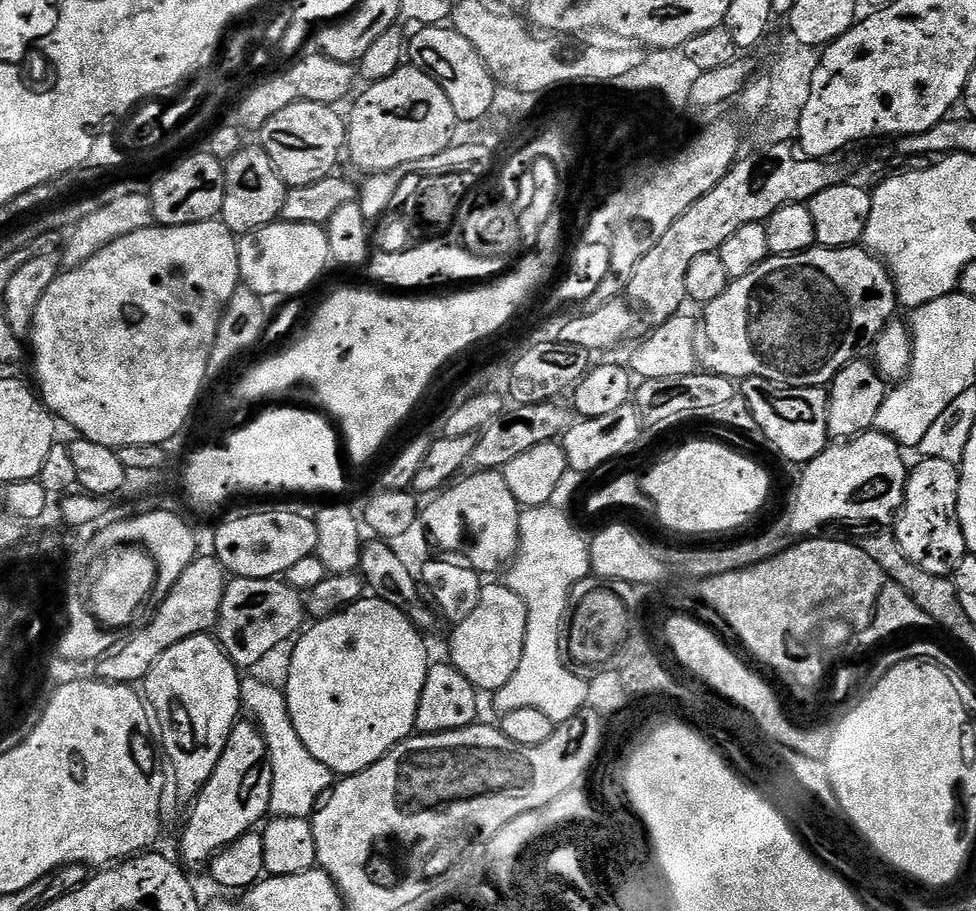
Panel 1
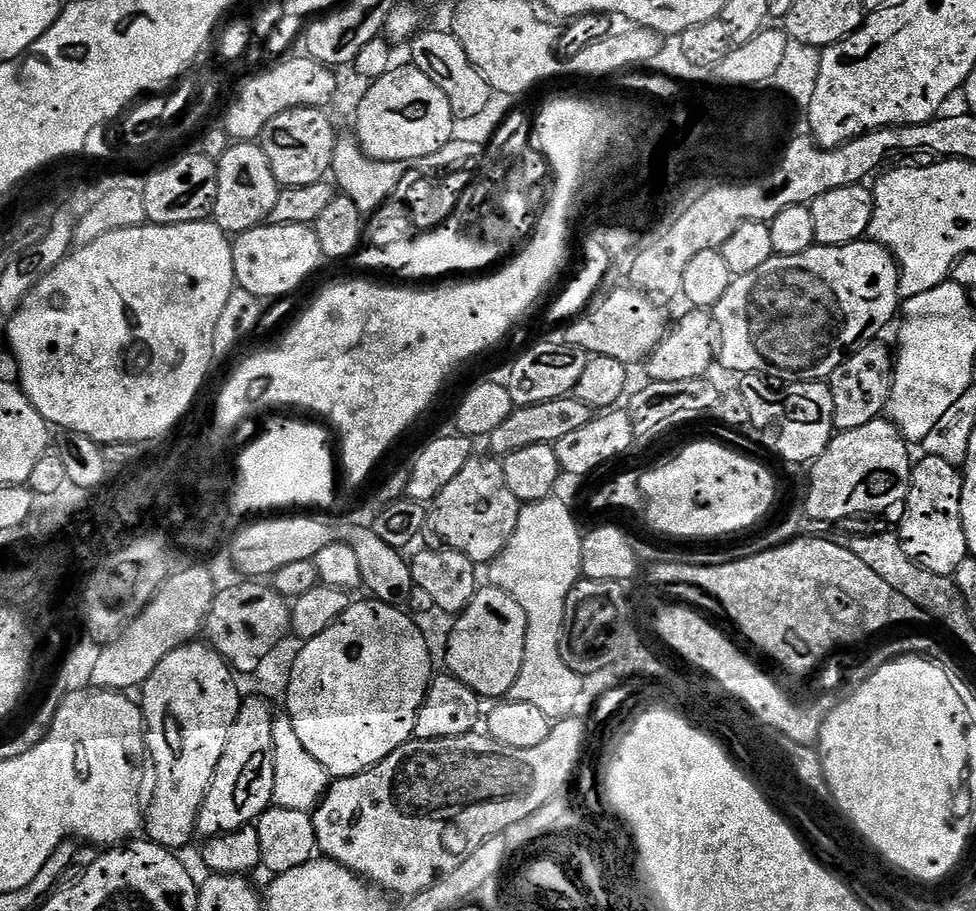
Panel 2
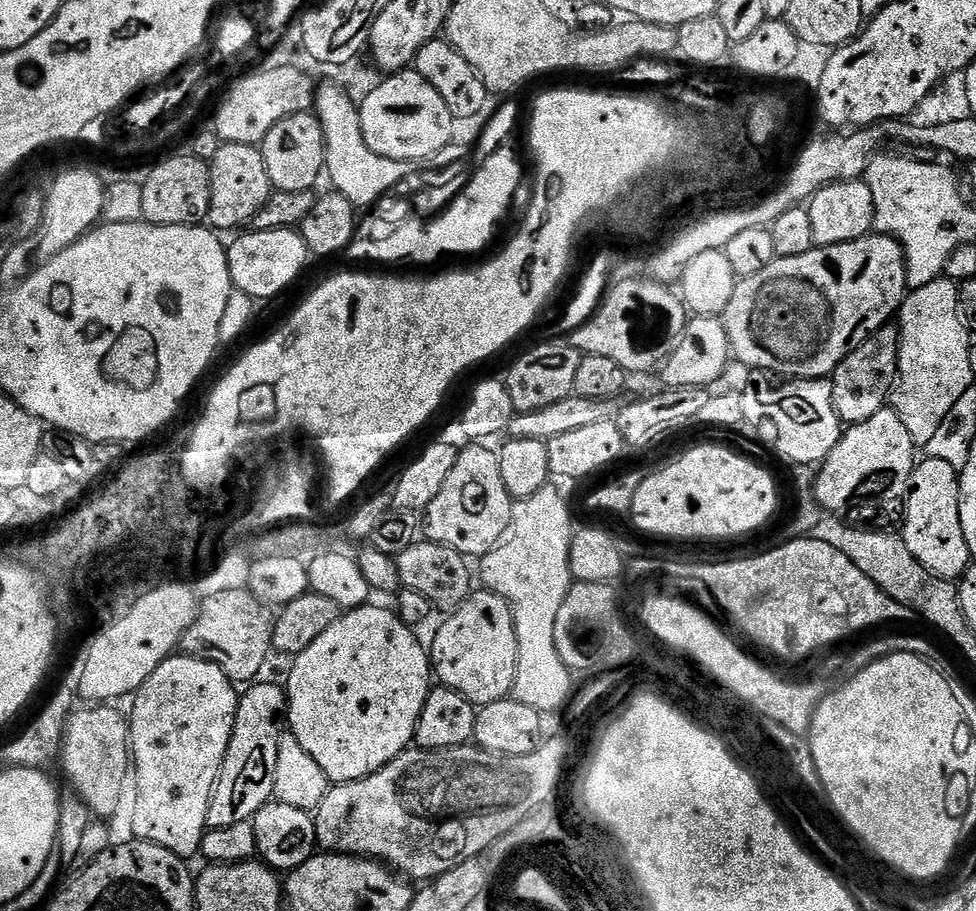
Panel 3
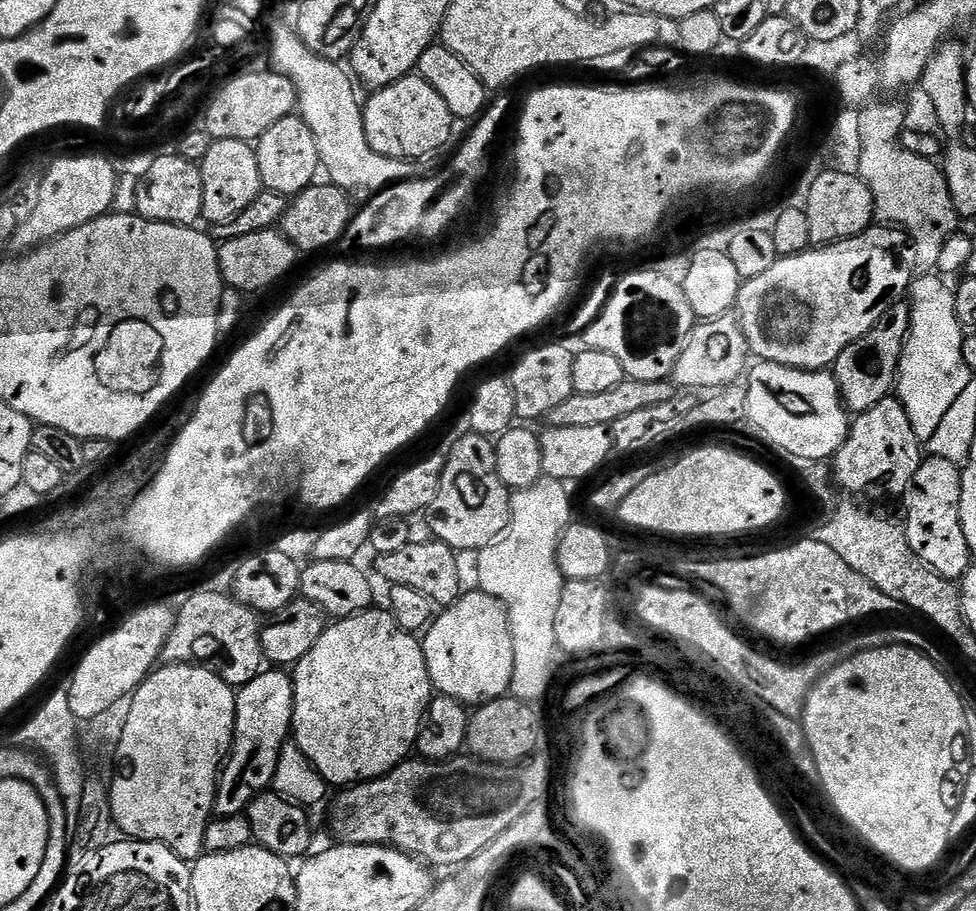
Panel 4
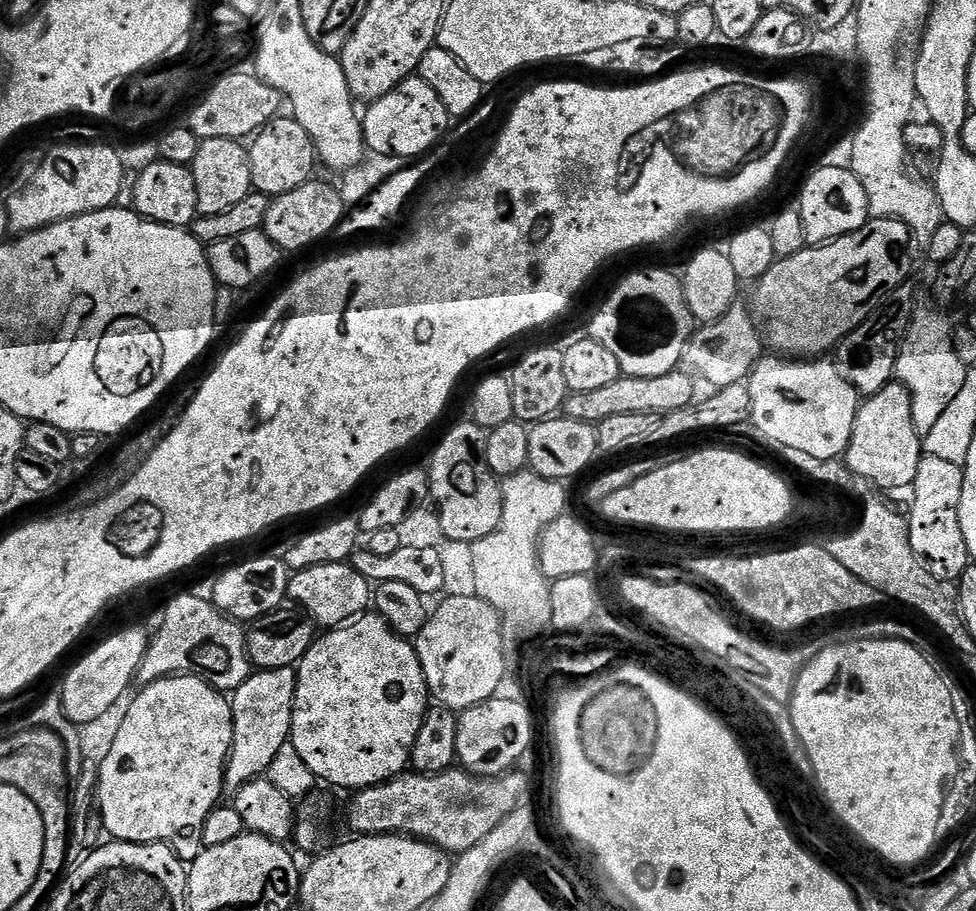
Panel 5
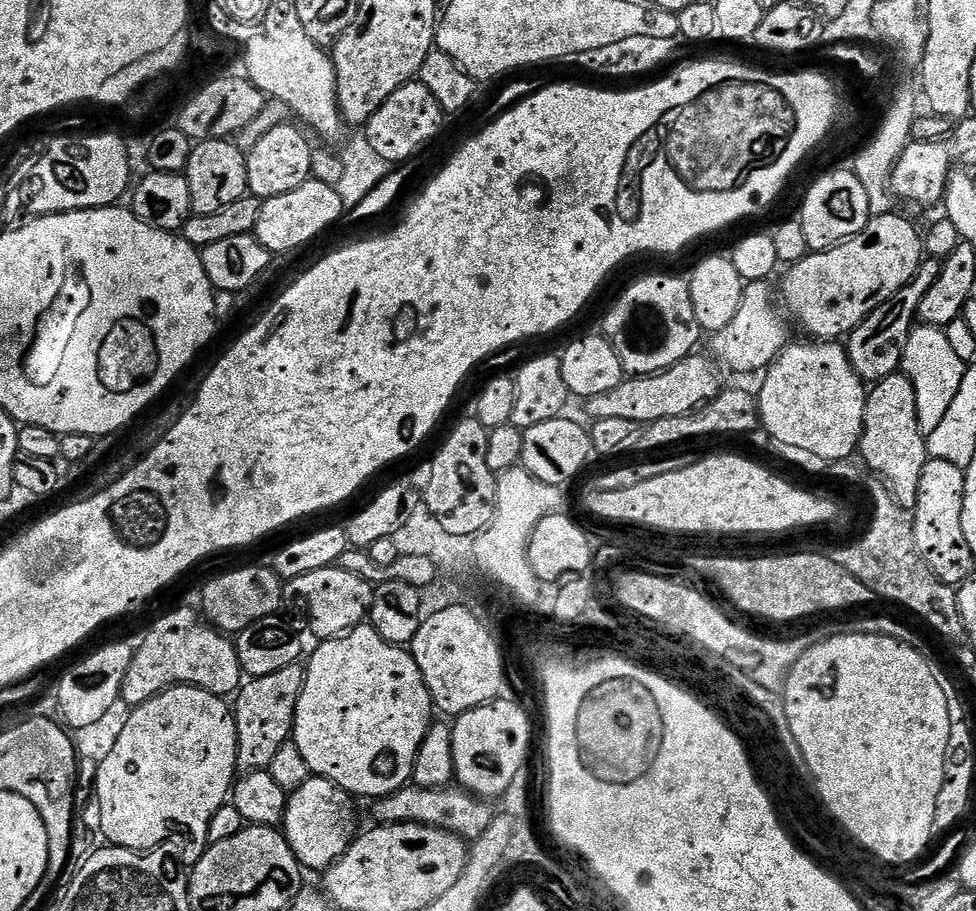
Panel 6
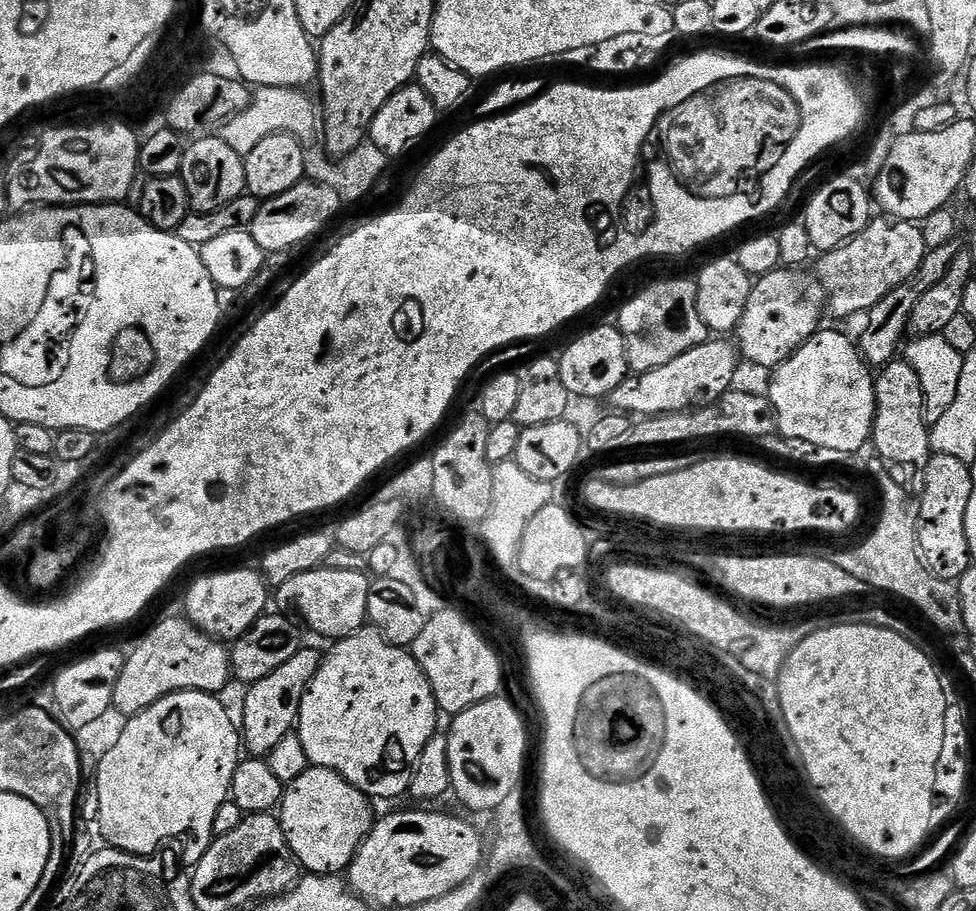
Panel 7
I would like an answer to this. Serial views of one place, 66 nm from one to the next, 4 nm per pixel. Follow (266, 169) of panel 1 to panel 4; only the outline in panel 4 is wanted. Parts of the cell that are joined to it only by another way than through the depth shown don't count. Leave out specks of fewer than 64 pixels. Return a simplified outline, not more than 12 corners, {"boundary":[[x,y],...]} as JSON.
{"boundary":[[213,140],[202,217],[225,224],[264,188],[247,140]]}

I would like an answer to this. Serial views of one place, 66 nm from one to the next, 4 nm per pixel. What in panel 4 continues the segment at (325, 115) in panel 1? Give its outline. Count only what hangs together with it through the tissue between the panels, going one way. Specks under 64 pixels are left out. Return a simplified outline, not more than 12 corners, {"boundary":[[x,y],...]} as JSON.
{"boundary":[[293,114],[255,141],[267,191],[294,198],[321,171],[318,142]]}

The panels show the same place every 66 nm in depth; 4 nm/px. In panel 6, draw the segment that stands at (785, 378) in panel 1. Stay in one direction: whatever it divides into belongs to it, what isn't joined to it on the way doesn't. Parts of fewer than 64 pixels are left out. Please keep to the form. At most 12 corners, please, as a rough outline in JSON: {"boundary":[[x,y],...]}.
{"boundary":[[891,211],[785,271],[783,307],[847,337],[914,278],[922,232]]}

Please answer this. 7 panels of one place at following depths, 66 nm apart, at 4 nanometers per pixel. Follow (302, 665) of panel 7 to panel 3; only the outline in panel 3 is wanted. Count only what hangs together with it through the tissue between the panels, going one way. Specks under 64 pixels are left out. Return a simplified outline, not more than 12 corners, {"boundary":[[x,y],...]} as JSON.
{"boundary":[[243,689],[209,829],[251,821],[274,796],[288,693]]}

